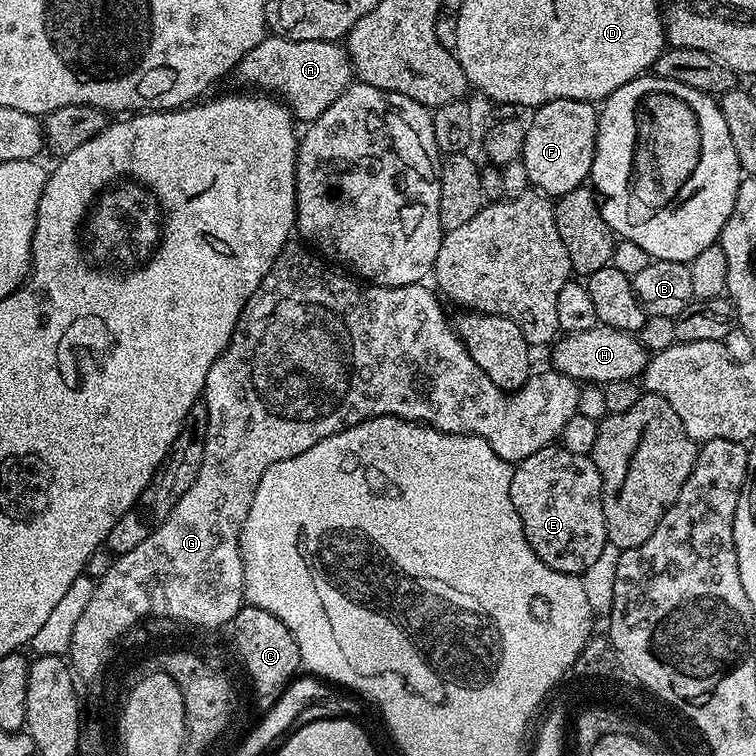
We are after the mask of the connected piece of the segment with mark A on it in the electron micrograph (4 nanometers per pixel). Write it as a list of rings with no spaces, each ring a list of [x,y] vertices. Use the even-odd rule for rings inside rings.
[[[268,34],[244,55],[238,72],[252,84],[277,88],[282,95],[288,96],[286,104],[295,119],[311,122],[349,87],[348,75],[351,77],[354,69],[347,51],[339,43],[331,40],[289,40],[286,36]]]

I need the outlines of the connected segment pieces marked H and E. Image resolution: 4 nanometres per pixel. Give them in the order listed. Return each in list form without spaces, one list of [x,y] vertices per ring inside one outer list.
[[[603,326],[561,335],[555,341],[552,350],[551,367],[555,371],[562,373],[564,376],[569,376],[574,381],[587,382],[592,386],[603,386],[615,380],[636,380],[643,373],[644,367],[646,367],[650,359],[650,353],[641,346],[639,339],[633,333]]]
[[[549,446],[538,450],[534,454],[530,454],[530,458],[519,461],[512,469],[512,481],[510,482],[510,498],[513,506],[516,507],[516,512],[520,516],[523,535],[527,536],[528,543],[536,555],[544,561],[545,564],[556,572],[566,572],[569,574],[582,574],[594,562],[594,558],[598,558],[598,554],[602,554],[605,544],[608,543],[608,519],[604,517],[606,507],[606,493],[604,491],[604,483],[600,477],[598,466],[593,462],[591,455],[583,456],[582,454],[570,454],[570,450],[566,450],[562,446]]]

